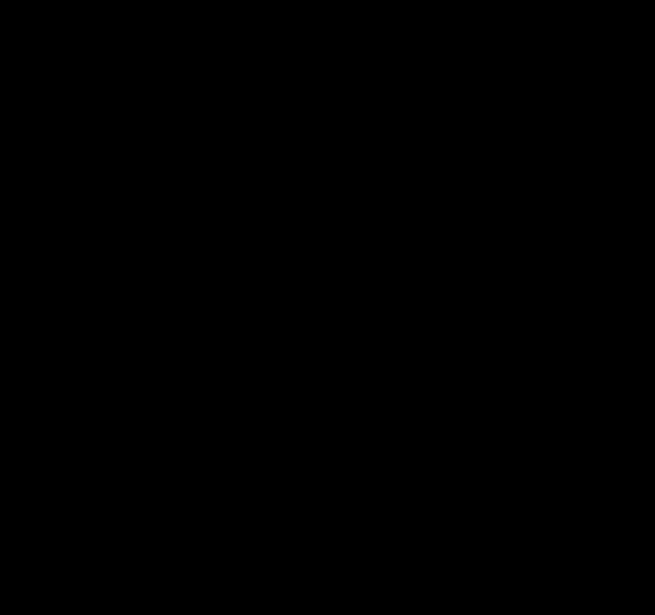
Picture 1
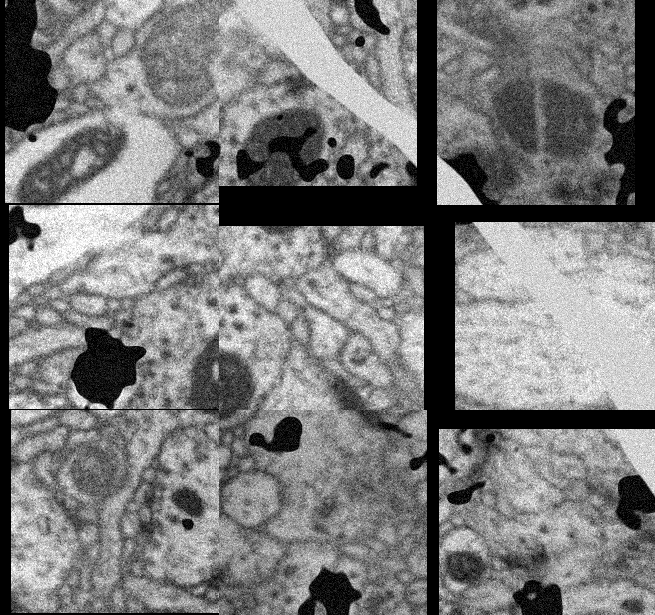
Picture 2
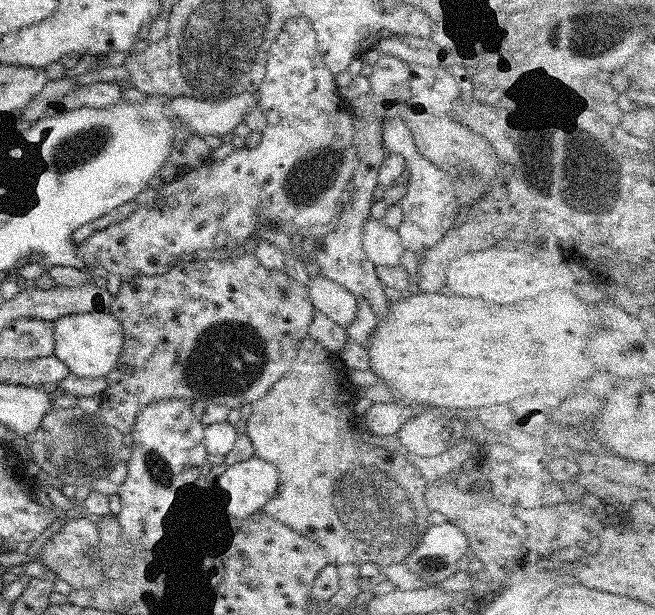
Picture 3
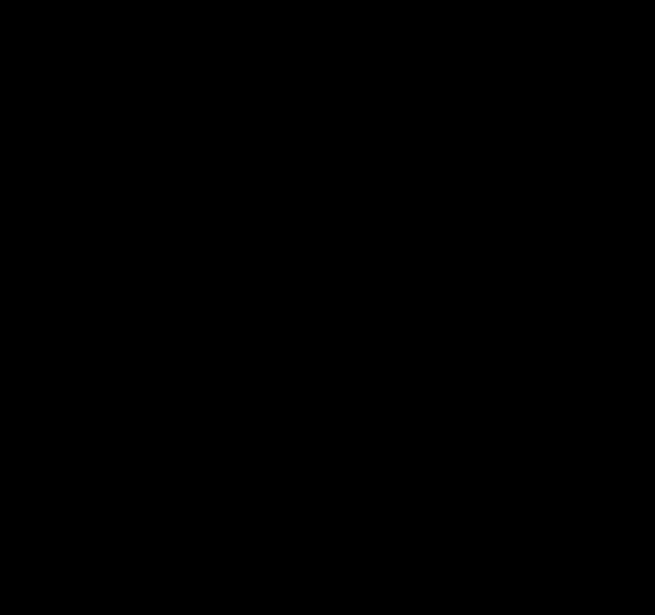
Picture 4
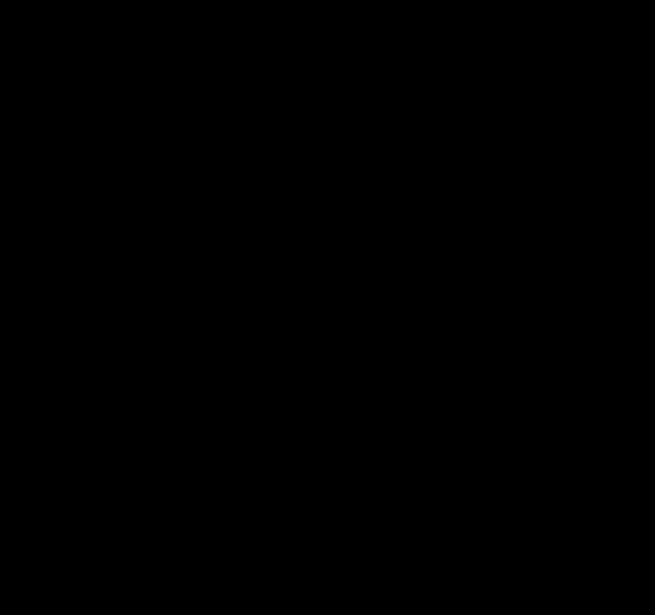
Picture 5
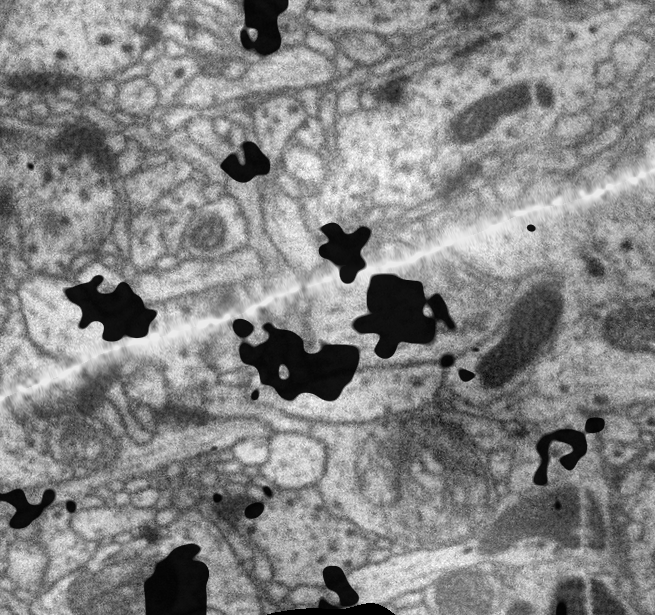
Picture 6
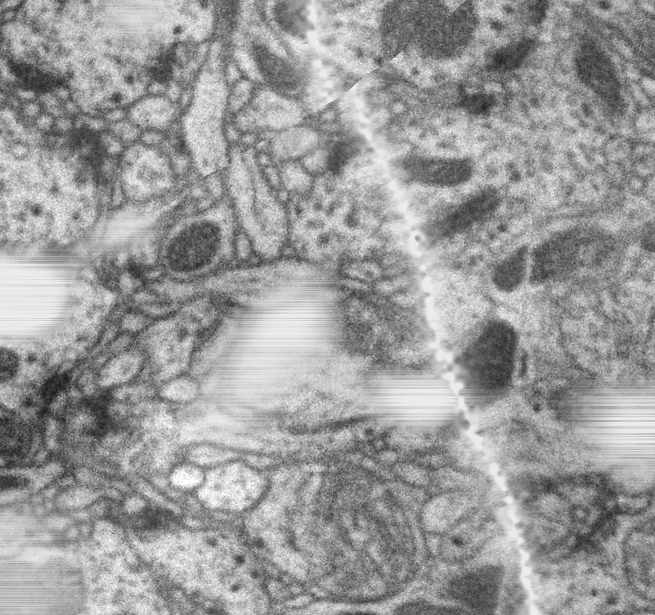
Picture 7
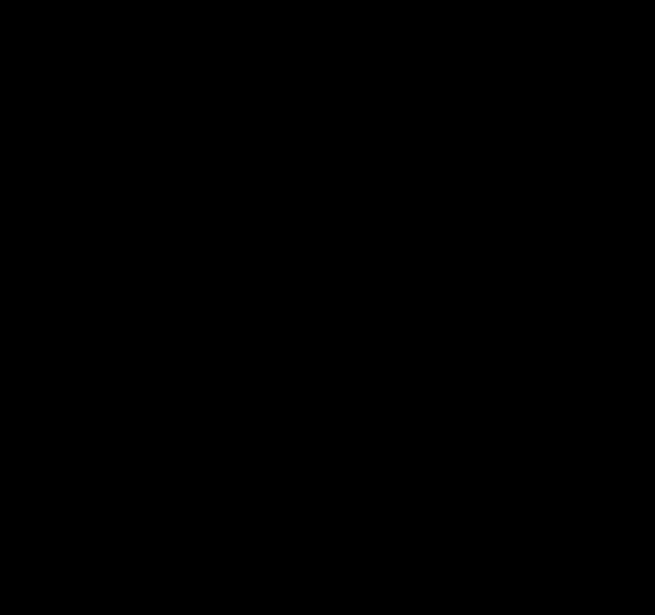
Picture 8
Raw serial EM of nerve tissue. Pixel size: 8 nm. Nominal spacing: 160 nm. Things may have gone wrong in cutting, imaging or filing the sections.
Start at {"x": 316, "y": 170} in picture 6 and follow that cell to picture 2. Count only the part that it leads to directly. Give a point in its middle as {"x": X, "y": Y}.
{"x": 369, "y": 269}

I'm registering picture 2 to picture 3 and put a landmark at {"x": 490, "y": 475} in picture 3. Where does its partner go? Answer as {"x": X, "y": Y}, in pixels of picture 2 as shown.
{"x": 504, "y": 472}

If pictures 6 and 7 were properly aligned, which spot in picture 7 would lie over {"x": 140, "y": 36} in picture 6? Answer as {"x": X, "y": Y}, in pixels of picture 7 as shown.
{"x": 143, "y": 58}

